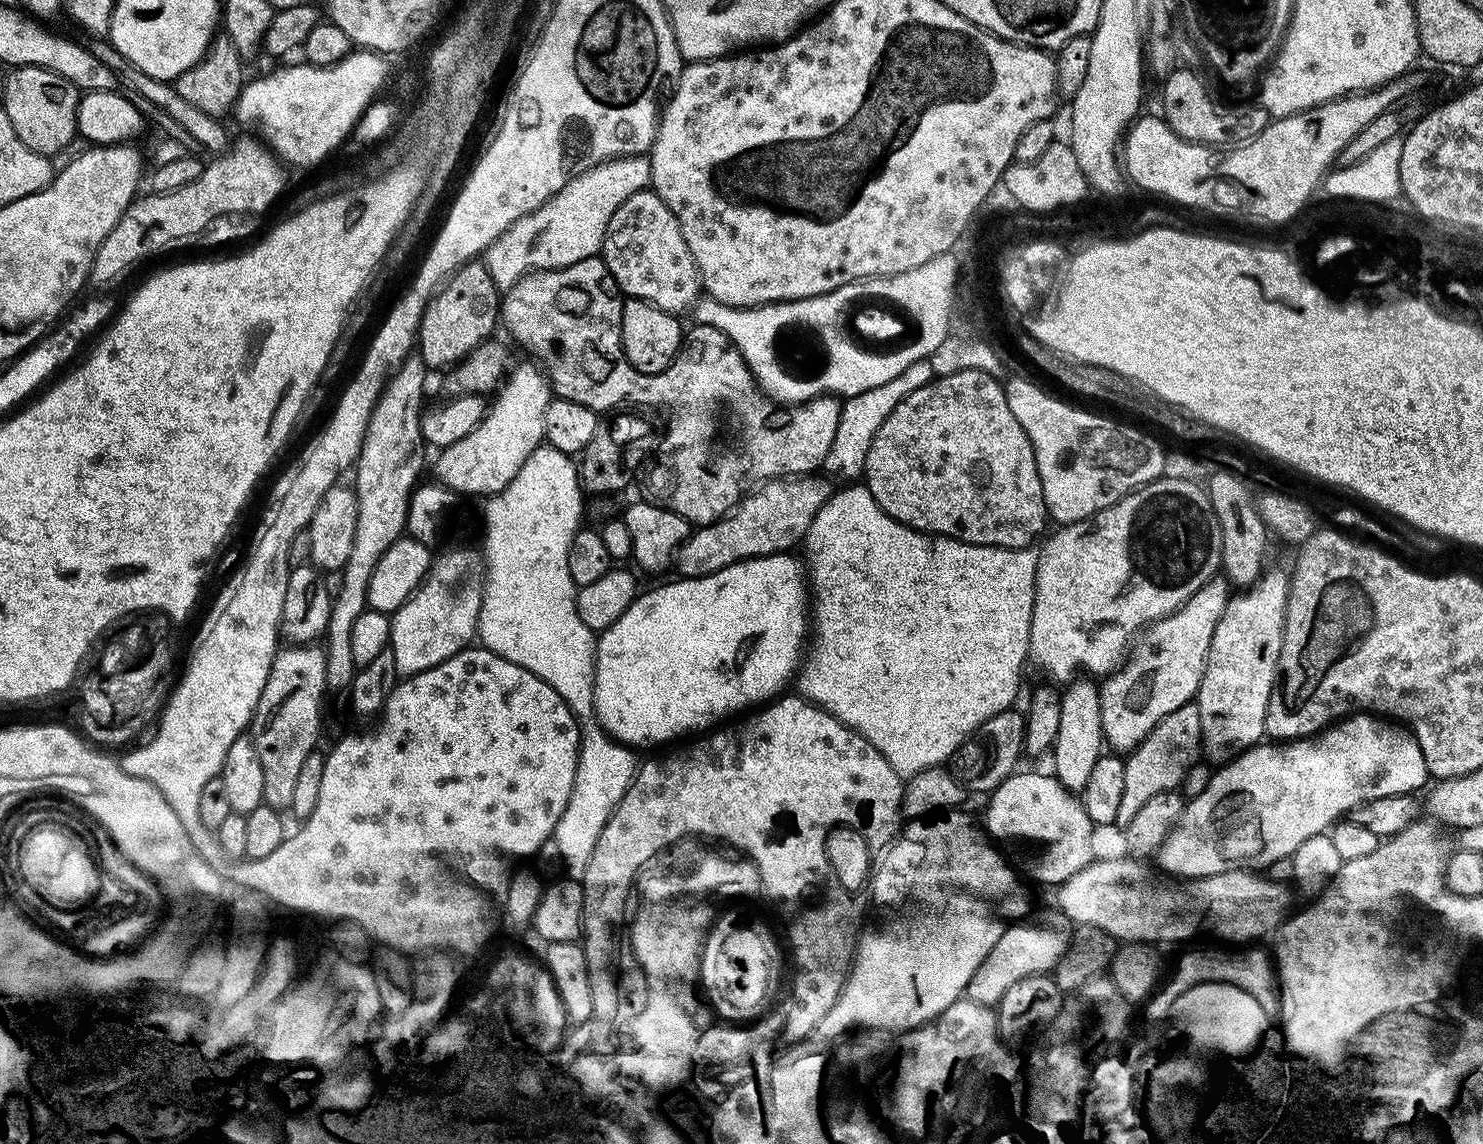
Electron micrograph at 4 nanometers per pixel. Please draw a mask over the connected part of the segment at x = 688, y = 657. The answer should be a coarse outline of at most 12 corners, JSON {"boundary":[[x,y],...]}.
{"boundary":[[805,561],[641,591],[596,641],[594,719],[636,750],[785,691]]}

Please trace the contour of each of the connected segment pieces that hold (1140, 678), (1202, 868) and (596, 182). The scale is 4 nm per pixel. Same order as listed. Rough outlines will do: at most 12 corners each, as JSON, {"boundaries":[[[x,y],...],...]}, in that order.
{"boundaries":[[[1220,574],[1149,624],[1099,685],[1103,739],[1132,752],[1195,701],[1230,599]],[[1353,714],[1217,767],[1161,845],[1172,878],[1264,870],[1429,781]],[[647,155],[572,177],[486,249],[497,289],[597,255]]]}

